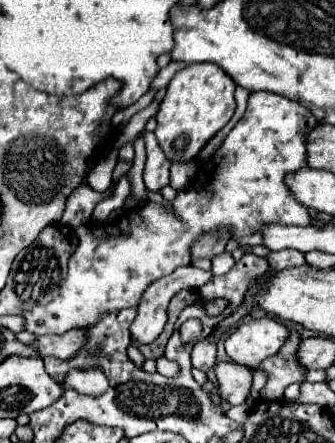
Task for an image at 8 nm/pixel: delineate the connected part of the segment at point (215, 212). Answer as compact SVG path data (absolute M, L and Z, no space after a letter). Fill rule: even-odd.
M251 92L243 118L229 132L229 136L225 138L225 142L221 144L221 148L213 154L213 158L209 162L207 183L197 189L191 186L185 192L177 192L177 198L171 202L175 214L167 212L163 206L159 206L155 202L149 202L141 210L123 214L117 224L111 224L111 226L105 224L103 230L101 230L101 226L93 226L93 224L75 228L79 246L73 252L73 256L69 258L69 272L67 272L65 282L61 284L61 292L47 306L33 306L31 310L21 314L25 320L25 330L35 336L61 334L71 328L95 324L97 316L101 316L101 312L113 312L113 310L137 306L149 284L153 284L161 276L171 274L175 268L191 262L189 244L199 234L217 230L219 226L229 228L233 232L233 240L241 240L241 238L253 234L255 230L259 230L261 224L273 224L273 222L285 224L285 226L311 224L307 208L297 202L297 198L285 184L285 176L307 166L307 134L315 126L317 126L317 120L305 106L301 106L285 96L277 96L273 92ZM207 192L209 192L211 200L204 199Z

